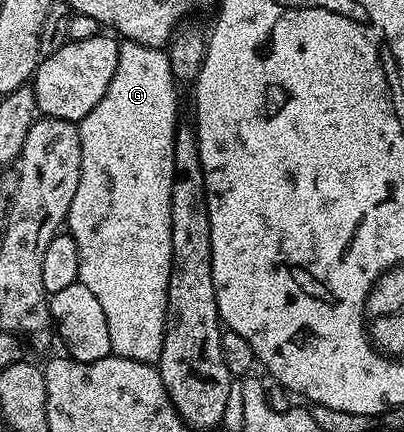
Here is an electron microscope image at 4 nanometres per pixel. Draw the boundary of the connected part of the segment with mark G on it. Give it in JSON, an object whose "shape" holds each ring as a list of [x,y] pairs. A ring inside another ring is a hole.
{"shape":[[[122,42],[119,46],[119,65],[115,67],[115,77],[103,93],[103,101],[87,113],[79,124],[81,129],[81,176],[79,189],[75,189],[75,201],[71,201],[67,220],[68,234],[72,235],[79,249],[79,281],[87,285],[96,310],[107,325],[109,346],[112,354],[122,355],[124,359],[140,363],[156,364],[161,357],[165,340],[165,314],[169,304],[169,278],[173,268],[173,246],[171,245],[171,189],[173,188],[173,158],[175,157],[175,133],[179,126],[177,120],[177,87],[178,80],[173,78],[168,50],[159,47],[148,47],[142,43]]]}

